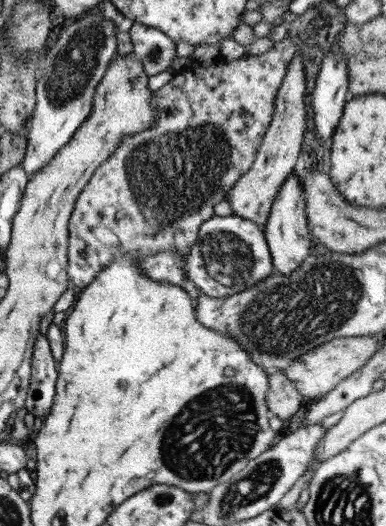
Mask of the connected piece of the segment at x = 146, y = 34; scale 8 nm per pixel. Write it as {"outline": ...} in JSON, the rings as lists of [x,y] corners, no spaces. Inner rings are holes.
{"outline":[[[133,23],[128,29],[131,41],[131,53],[140,61],[147,77],[170,68],[175,58],[174,45],[169,37],[158,29]]]}

